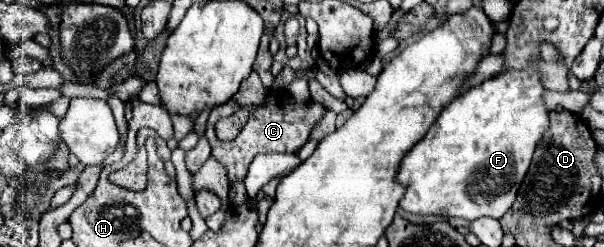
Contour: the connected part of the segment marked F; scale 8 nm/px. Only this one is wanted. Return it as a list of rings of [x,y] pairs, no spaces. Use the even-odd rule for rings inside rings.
[[[510,70],[456,96],[448,106],[444,106],[416,148],[402,158],[396,174],[396,182],[406,188],[400,208],[420,216],[432,214],[440,218],[466,220],[488,216],[500,220],[512,208],[518,188],[532,162],[536,144],[548,130],[548,110],[544,108],[542,94],[544,88],[534,70]]]

